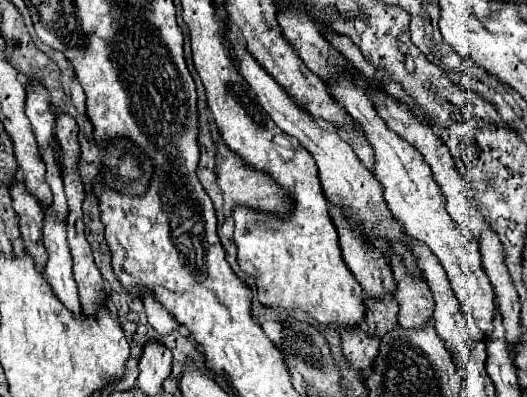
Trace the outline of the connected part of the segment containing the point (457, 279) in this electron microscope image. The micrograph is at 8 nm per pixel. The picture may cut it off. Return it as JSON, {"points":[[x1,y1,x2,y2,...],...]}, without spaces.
{"points":[[336,84,336,88,330,88,334,100,344,106,344,110,364,128,370,144,376,152,376,180,384,188,384,198,388,202,388,208,396,222,402,224,404,232,426,244,430,252,440,260,448,274,448,282,462,304,466,312,472,314,476,326,482,330,484,338,492,334,492,318,494,318,494,296,492,286,488,284,488,278,484,276,482,264,480,264,480,252,478,244,466,236,460,234,456,222,444,212,444,198,440,196,440,188,436,188,436,182,432,182,430,168,420,160,420,154,402,140,396,132,388,130,384,120,376,116,376,110,372,108,372,100,360,88,352,88,352,84]]}

